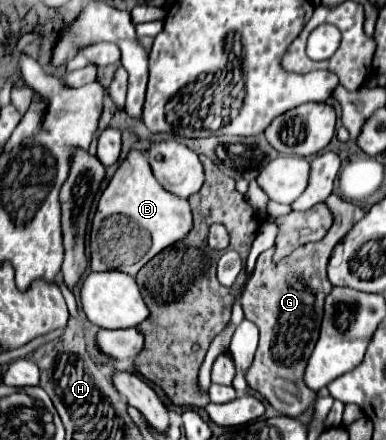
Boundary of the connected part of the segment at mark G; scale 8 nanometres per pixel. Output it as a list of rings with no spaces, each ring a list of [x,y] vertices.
[[[335,193],[329,195],[325,203],[335,217],[333,227],[329,229],[325,239],[295,249],[295,253],[285,257],[285,261],[281,261],[279,265],[273,263],[274,247],[263,251],[257,257],[249,285],[241,295],[245,319],[253,321],[261,333],[255,361],[247,373],[247,383],[251,389],[259,391],[277,411],[289,417],[299,417],[317,399],[317,393],[305,385],[303,373],[317,343],[319,325],[323,317],[323,299],[331,289],[331,283],[327,279],[327,263],[335,245],[365,215],[361,207],[341,199]]]

